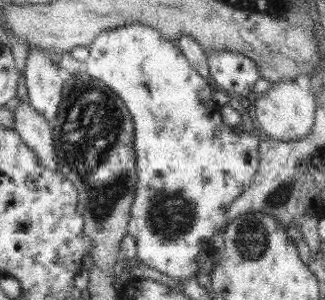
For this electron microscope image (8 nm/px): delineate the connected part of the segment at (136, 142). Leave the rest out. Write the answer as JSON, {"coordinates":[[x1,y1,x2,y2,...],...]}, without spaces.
{"coordinates":[[119,24,116,28,104,28,94,41,88,46,88,57,84,62,82,69,85,74,100,81,114,95,116,95,122,104,127,108,131,121,133,122,133,150,134,164,137,174,133,201,129,210,129,219,127,222,127,234,134,239,135,256,141,262,154,268,158,272,170,276,176,280,185,280,189,276,195,276,197,271,197,256,201,252,205,242,209,241,212,234,223,230,225,226,225,210,226,207,236,200,237,196,252,182,254,173,258,164,258,144,259,139,254,135,253,131,244,131,235,133,233,127,224,125,220,119,219,105,213,99,211,91,214,86,209,80,200,77,188,64,186,58,180,53,180,50,172,42,160,37,154,28,144,27,143,25,122,25]]}

